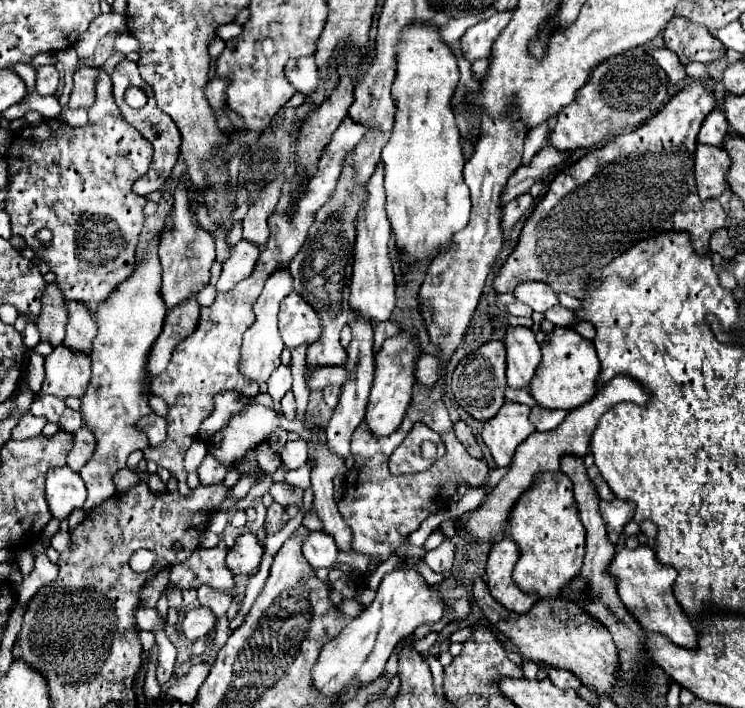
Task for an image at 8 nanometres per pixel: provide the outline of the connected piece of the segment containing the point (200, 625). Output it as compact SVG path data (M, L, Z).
M198 607L194 611L188 611L180 623L180 635L188 641L196 641L208 635L208 631L214 627L216 617L208 607Z

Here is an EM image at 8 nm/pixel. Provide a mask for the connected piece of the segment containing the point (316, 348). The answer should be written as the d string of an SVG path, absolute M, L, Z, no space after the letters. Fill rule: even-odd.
M348 151L344 157L342 173L336 183L336 191L324 203L316 215L314 223L308 229L308 239L298 255L290 261L290 273L294 277L294 291L316 309L322 325L320 339L308 347L306 363L308 367L318 365L344 365L344 347L340 345L340 331L350 319L348 311L348 295L350 295L350 277L352 277L352 263L354 263L354 243L356 243L356 217L366 205L366 185L358 185L354 181L354 167L352 167L354 151Z

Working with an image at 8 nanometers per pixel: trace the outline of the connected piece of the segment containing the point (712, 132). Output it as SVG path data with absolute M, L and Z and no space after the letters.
M712 109L712 113L704 119L704 123L700 127L698 141L704 143L704 145L716 145L716 147L720 147L726 135L728 135L728 121L724 117L724 111Z

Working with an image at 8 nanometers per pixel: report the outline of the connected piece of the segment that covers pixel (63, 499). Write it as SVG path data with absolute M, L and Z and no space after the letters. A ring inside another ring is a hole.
M58 467L48 473L46 501L52 519L64 521L74 509L82 509L86 501L86 487L80 473L70 467Z

